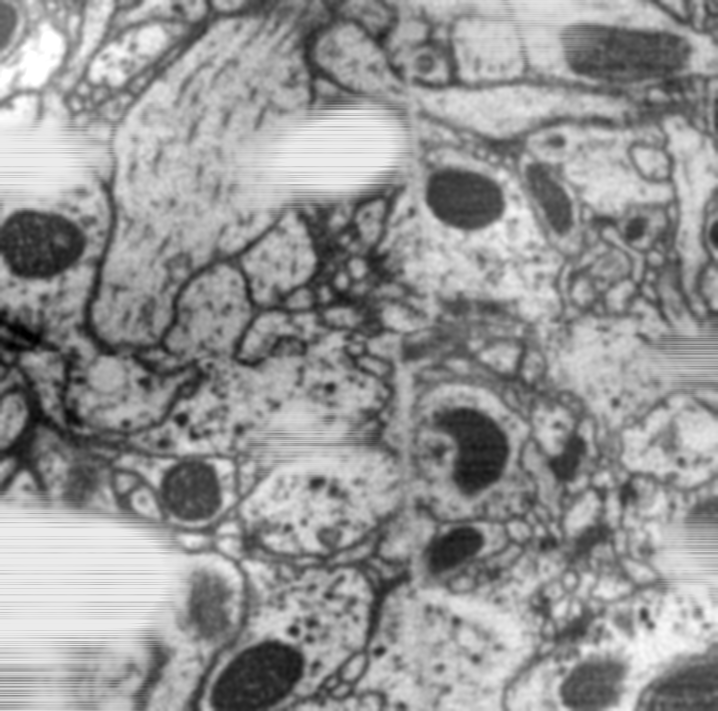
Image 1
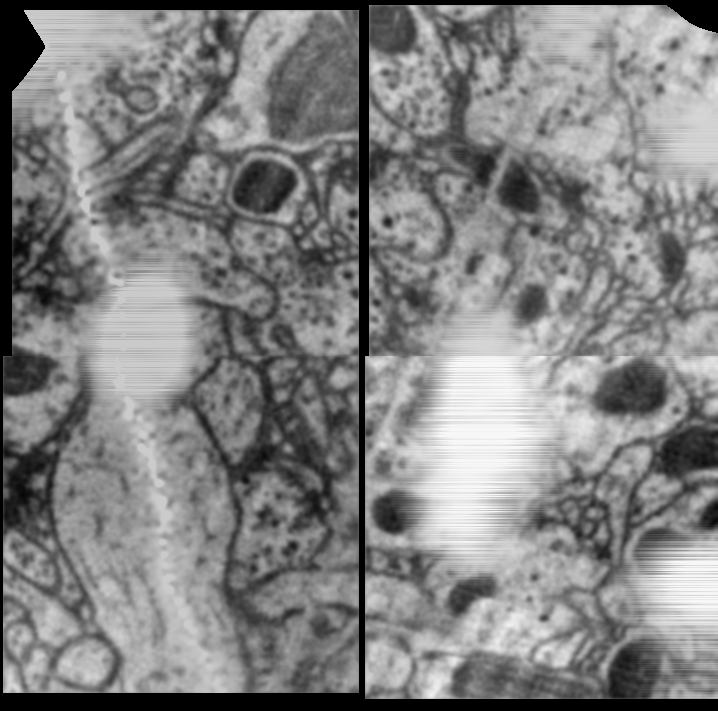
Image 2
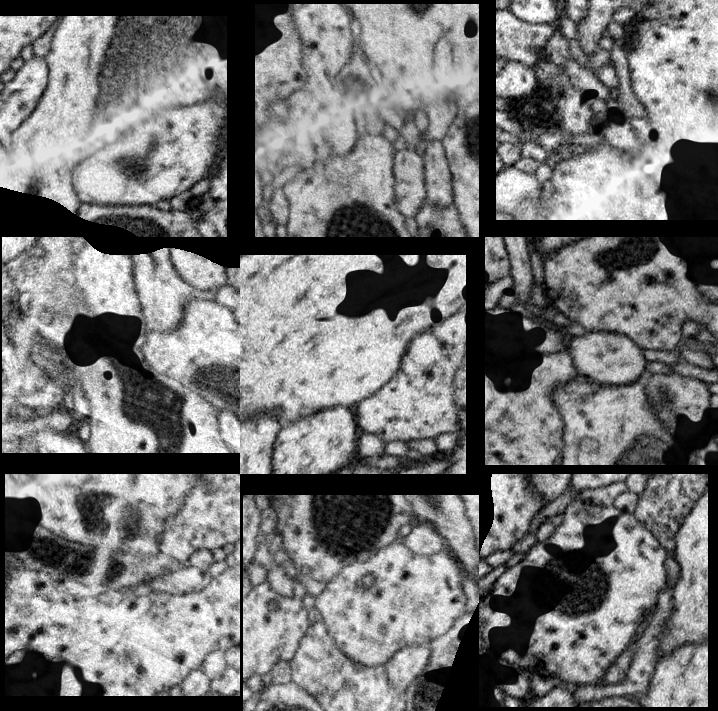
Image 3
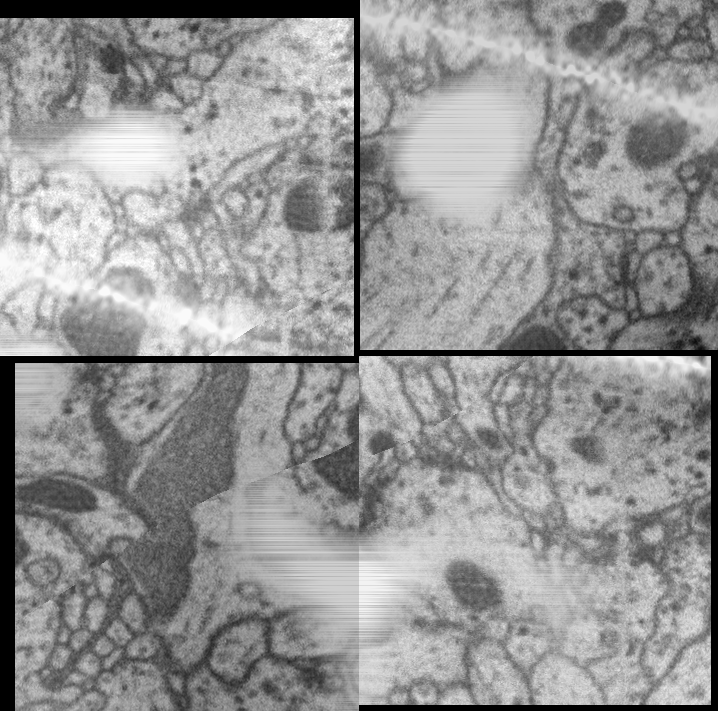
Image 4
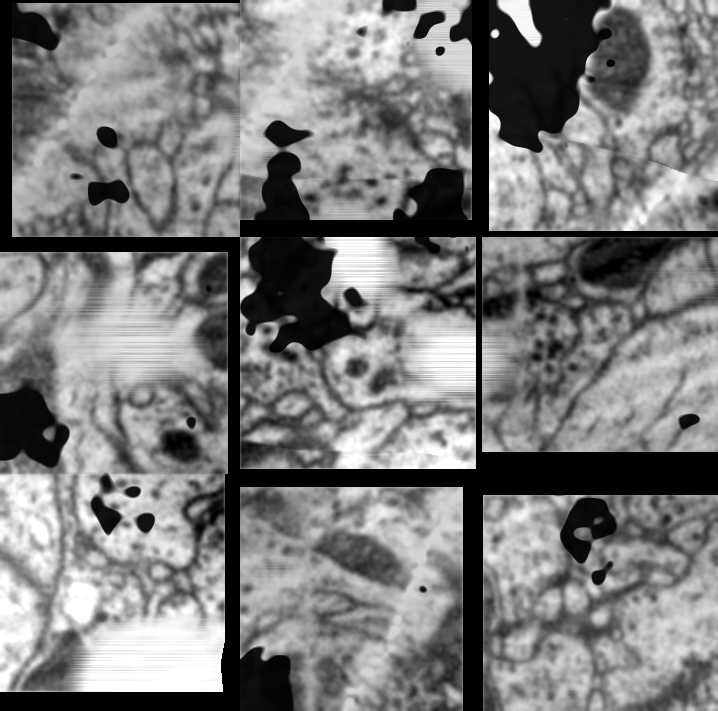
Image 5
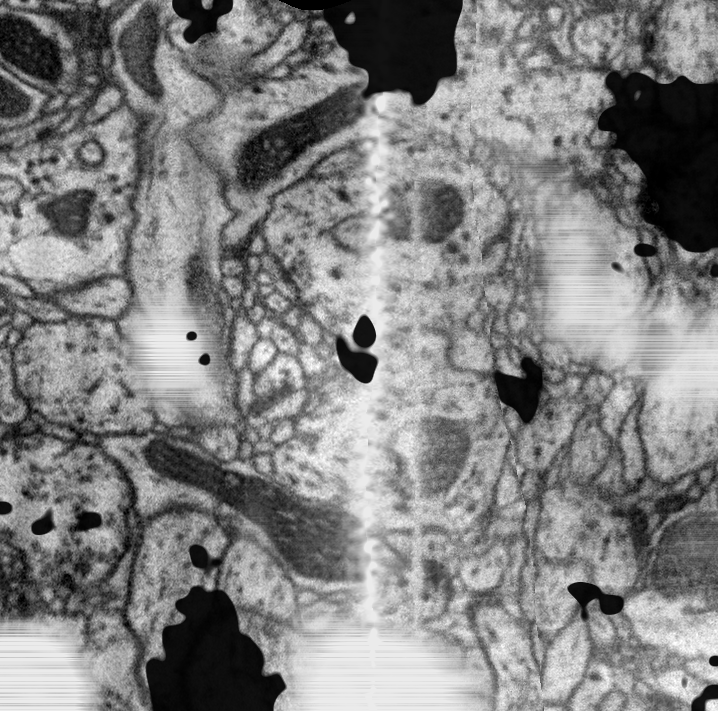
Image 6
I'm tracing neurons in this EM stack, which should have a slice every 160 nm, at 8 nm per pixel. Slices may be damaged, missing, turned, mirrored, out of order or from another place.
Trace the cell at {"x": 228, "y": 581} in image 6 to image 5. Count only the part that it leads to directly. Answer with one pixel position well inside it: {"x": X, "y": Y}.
{"x": 686, "y": 274}

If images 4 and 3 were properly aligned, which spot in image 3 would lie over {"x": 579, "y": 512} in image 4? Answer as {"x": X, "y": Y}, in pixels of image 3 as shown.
{"x": 37, "y": 448}

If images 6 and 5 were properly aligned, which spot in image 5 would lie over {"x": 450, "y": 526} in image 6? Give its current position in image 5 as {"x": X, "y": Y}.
{"x": 487, "y": 263}

